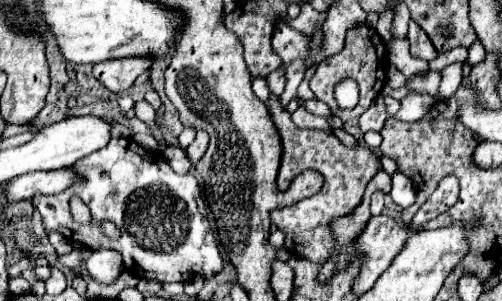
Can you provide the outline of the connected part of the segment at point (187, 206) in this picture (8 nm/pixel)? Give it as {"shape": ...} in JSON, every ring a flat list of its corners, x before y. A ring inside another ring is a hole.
{"shape":[[112,138,110,146,81,158,74,166,78,174,86,178,84,184,76,184,76,188,68,188,68,192,60,196,32,198,32,206,40,212,46,232,60,232,70,242,92,250,118,250,126,270,134,272,138,278,150,278,162,284,186,282,190,276,210,278,222,270,222,252,208,226,206,204,192,174,178,176,162,154,152,156,152,152,146,150,144,154,133,152,127,138],[72,196,82,198,96,222,114,222,122,230,120,240,108,240,96,226,76,224,68,210],[144,206,152,212,144,212]]}

